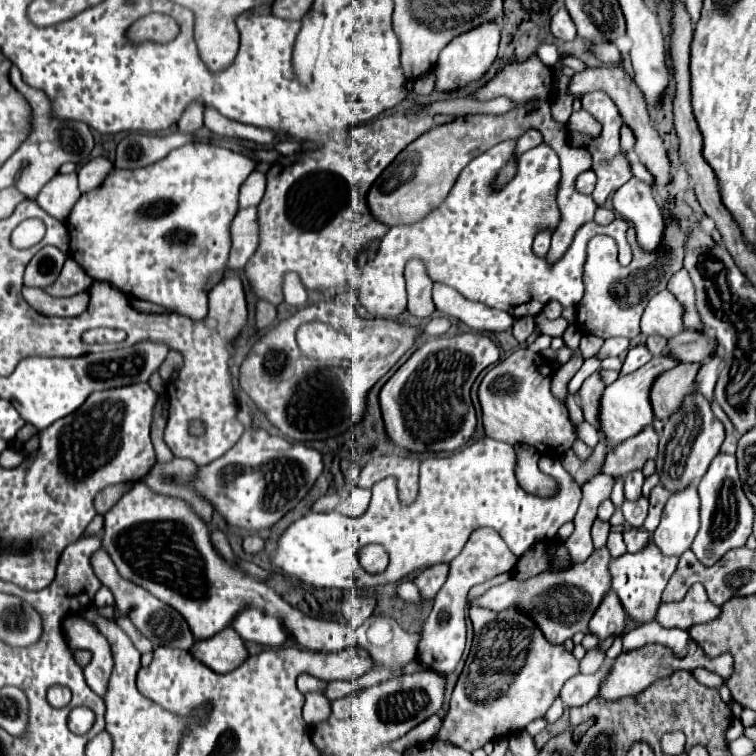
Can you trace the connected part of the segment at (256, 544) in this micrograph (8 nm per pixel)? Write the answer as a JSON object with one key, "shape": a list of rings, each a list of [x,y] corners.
{"shape":[[[250,533],[250,535],[246,535],[244,537],[244,551],[246,553],[258,553],[258,551],[262,551],[264,549],[264,541],[262,541],[262,537],[260,535],[256,535],[256,533]]]}

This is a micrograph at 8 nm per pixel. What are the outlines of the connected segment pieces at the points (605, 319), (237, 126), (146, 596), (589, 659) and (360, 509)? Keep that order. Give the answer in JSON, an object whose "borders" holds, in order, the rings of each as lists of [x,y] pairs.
{"borders":[[[[668,223],[666,227],[666,245],[658,253],[644,253],[636,243],[634,227],[628,229],[628,243],[634,251],[632,263],[628,267],[620,267],[617,259],[617,245],[606,235],[597,235],[588,243],[588,257],[584,263],[584,296],[577,306],[577,324],[582,331],[590,335],[608,339],[608,337],[628,337],[634,339],[640,335],[640,317],[648,305],[648,301],[662,289],[666,289],[668,279],[674,271],[682,269],[686,231],[676,225]]],[[[204,109],[204,125],[220,135],[220,137],[226,137],[230,139],[230,133],[246,133],[246,125],[244,123],[236,123],[236,121],[230,121],[226,117],[222,117],[218,111],[214,109]]],[[[100,549],[92,555],[92,567],[94,567],[94,573],[98,575],[98,579],[108,585],[108,589],[114,593],[114,599],[116,599],[116,607],[126,613],[130,617],[130,621],[136,625],[136,629],[148,637],[154,647],[160,647],[160,645],[168,645],[168,647],[178,647],[178,649],[190,649],[194,645],[194,635],[188,627],[188,623],[184,621],[184,617],[172,609],[170,605],[162,603],[160,599],[156,599],[152,593],[148,593],[144,587],[132,583],[132,581],[126,581],[122,579],[122,575],[118,573],[116,565],[112,563],[110,555]]],[[[598,649],[588,651],[584,655],[584,659],[580,661],[580,673],[594,673],[598,671],[598,667],[604,665],[604,653],[600,653]]],[[[354,487],[350,497],[338,505],[338,511],[344,513],[344,515],[350,515],[350,517],[360,517],[366,511],[366,507],[368,507],[366,505],[368,497],[370,497],[370,493],[366,489]]]]}

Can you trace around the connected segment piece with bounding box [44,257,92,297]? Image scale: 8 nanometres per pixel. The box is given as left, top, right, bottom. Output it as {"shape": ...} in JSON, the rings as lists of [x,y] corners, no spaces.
{"shape":[[[68,257],[58,281],[50,285],[50,289],[44,289],[44,291],[48,291],[54,297],[72,297],[76,293],[82,293],[90,285],[92,285],[92,279],[88,277],[88,273],[80,269],[80,265],[72,257]]]}

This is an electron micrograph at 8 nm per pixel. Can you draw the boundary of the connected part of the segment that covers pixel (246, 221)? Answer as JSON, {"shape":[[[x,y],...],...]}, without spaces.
{"shape":[[[246,207],[238,211],[238,217],[232,225],[232,249],[230,249],[230,265],[226,271],[242,269],[248,259],[254,255],[260,243],[260,225],[258,225],[258,207]]]}

